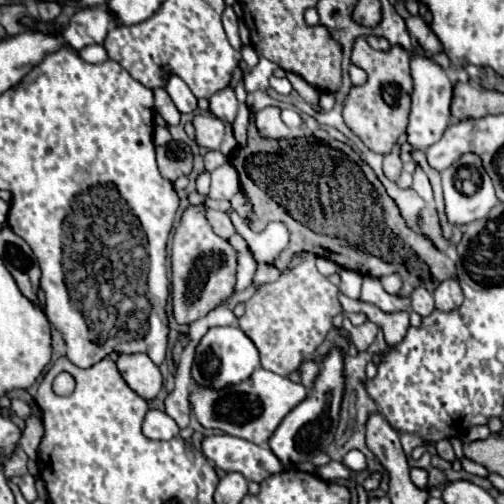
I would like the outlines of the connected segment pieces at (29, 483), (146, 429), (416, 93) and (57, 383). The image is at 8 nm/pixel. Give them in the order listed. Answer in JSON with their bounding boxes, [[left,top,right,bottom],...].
[[11,474,37,499],[143,410,177,440],[407,52,453,150],[53,372,75,395]]

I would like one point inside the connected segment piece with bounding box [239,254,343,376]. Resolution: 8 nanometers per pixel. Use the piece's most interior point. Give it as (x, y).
(287, 319)

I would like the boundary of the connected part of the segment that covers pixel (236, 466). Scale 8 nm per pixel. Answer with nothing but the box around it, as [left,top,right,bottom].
[203,434,283,482]

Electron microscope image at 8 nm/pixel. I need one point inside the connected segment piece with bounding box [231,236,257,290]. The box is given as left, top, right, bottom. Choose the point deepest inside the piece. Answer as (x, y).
(246, 269)

